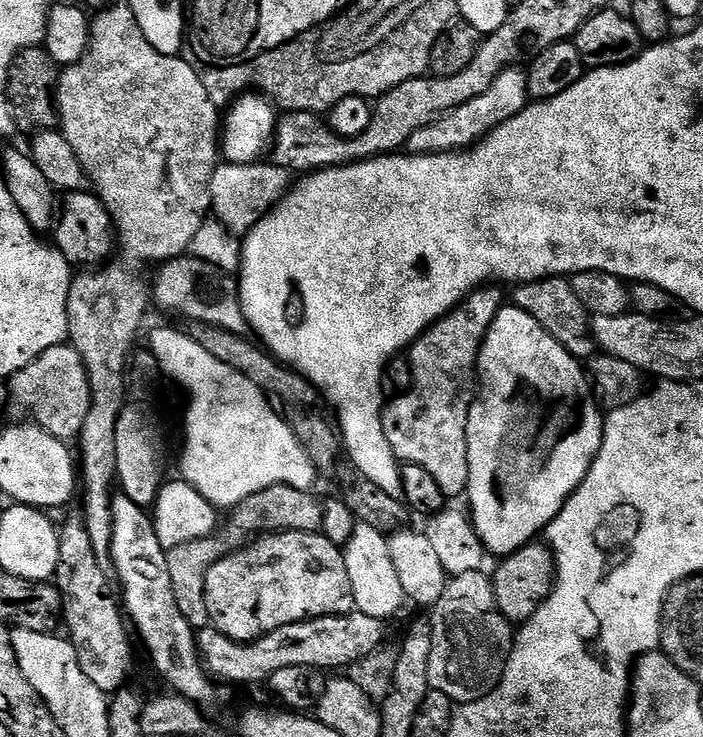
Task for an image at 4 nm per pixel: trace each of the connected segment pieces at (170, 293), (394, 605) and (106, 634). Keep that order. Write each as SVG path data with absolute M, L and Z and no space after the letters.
M191 254L176 257L159 265L160 281L154 284L154 304L164 312L185 316L185 321L209 324L224 332L244 336L249 331L244 307L240 305L237 281L229 273L220 271L212 264L197 260Z
M357 523L353 536L348 544L343 546L342 551L346 562L346 574L350 574L352 603L355 611L370 614L370 618L391 621L391 616L406 604L406 597L402 590L402 582L398 582L394 564L390 562L388 539L385 533L369 524Z
M79 511L70 513L68 521L64 525L61 523L58 531L60 541L54 583L64 598L63 627L68 627L67 635L78 654L78 662L82 662L82 674L86 674L98 690L115 694L127 685L124 683L128 680L128 667L132 664L132 652L128 649L130 628L121 601L114 591L113 581L112 584L108 581L109 573L94 554L83 515Z

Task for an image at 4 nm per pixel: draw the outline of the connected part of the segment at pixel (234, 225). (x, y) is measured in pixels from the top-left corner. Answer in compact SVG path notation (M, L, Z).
M224 162L214 170L208 187L210 212L230 234L243 238L252 231L261 218L268 215L276 203L284 197L284 193L289 191L289 188L290 173L286 168L279 168L271 162L254 164Z

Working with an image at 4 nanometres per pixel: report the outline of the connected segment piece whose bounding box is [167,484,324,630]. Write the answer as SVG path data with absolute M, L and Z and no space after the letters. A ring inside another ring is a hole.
M285 484L258 490L258 494L250 494L250 498L231 509L227 513L228 521L225 524L223 521L222 527L211 536L167 549L170 586L174 586L174 602L178 602L182 618L186 618L192 628L199 630L209 627L210 624L206 610L206 574L210 574L210 566L214 566L231 552L240 551L249 543L250 538L259 537L261 534L321 531L324 506L312 495L311 491L294 490L294 486Z

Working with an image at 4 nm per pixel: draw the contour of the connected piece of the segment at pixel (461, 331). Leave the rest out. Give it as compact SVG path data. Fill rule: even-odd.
M500 286L479 288L458 308L428 327L406 352L412 367L412 385L384 410L386 442L390 442L397 461L420 464L438 481L438 486L442 486L445 498L463 497L468 490L466 426L478 388L476 364L480 361L480 346L494 318L505 307L504 292Z

